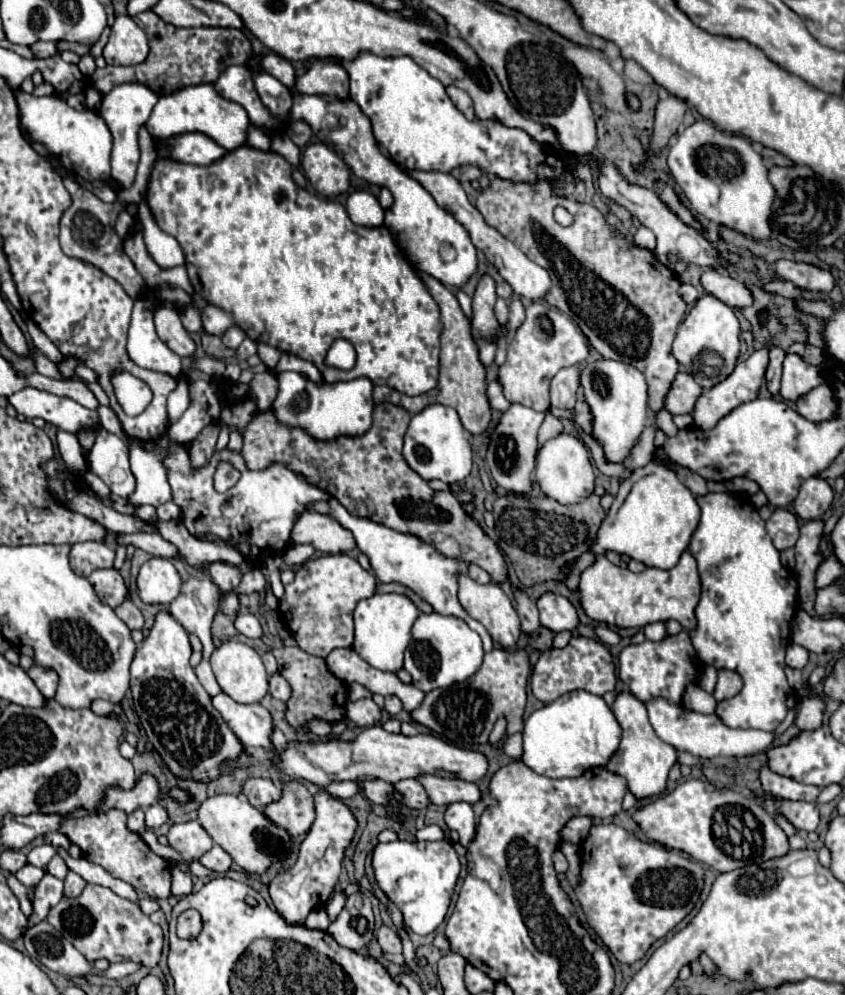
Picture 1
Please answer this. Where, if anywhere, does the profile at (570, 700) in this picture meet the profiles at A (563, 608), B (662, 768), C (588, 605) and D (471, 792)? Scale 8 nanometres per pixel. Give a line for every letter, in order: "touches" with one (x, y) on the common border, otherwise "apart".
A: apart
B: touches (620, 736)
C: apart
D: apart

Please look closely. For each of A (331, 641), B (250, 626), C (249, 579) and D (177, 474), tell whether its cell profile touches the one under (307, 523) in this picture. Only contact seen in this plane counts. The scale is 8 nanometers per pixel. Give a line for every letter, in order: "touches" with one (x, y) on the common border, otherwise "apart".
A: touches (337, 553)
B: apart
C: apart
D: touches (295, 523)

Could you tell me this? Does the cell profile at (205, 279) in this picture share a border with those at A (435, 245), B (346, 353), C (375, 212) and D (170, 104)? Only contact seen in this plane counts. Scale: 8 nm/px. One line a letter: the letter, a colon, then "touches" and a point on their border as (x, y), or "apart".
A: touches (401, 247)
B: touches (350, 343)
C: touches (357, 223)
D: touches (236, 147)

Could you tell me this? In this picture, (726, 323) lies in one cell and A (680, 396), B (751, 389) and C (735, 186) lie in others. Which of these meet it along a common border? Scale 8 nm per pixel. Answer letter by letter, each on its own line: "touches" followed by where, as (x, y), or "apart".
A: touches (692, 377)
B: touches (724, 378)
C: apart

